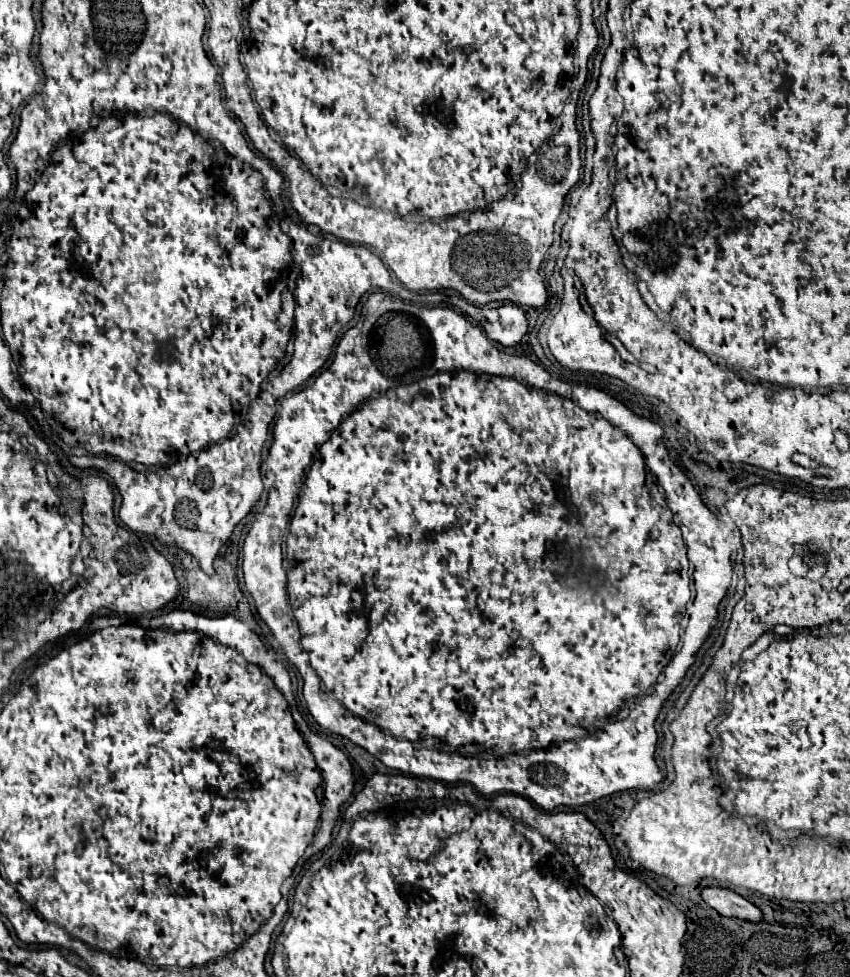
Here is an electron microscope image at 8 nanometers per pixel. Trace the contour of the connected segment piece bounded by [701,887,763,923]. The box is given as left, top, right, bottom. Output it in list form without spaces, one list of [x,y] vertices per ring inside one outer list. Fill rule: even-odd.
[[[707,887],[703,889],[701,897],[709,907],[719,911],[723,917],[735,917],[735,919],[743,919],[751,923],[763,921],[763,911],[759,911],[757,905],[753,905],[751,901],[747,901],[745,897],[737,895],[731,889]]]

